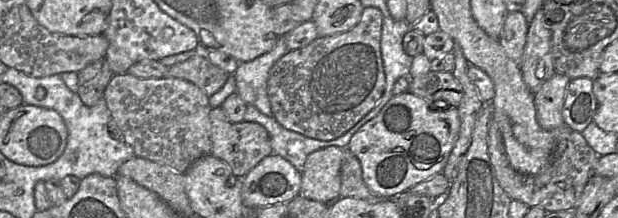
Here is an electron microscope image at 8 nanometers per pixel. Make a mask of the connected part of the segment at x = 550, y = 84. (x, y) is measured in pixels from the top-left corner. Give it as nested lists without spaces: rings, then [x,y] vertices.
[[[556,73],[534,93],[537,121],[543,129],[565,128],[562,110],[570,81],[568,77]]]

